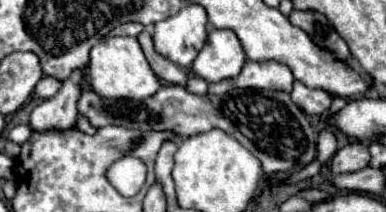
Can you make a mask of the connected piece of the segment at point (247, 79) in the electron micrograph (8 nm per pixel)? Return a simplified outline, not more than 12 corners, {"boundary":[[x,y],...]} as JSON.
{"boundary":[[248,60],[240,76],[208,86],[210,94],[232,88],[284,90],[294,82],[288,66]]}

